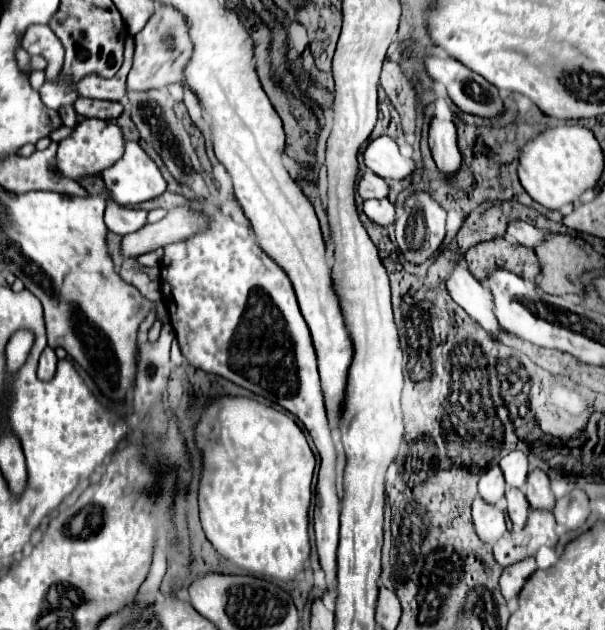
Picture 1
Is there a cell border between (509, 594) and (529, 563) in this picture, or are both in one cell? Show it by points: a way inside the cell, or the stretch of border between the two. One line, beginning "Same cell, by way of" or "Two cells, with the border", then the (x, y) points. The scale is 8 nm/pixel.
Same cell, by way of (518, 577)

